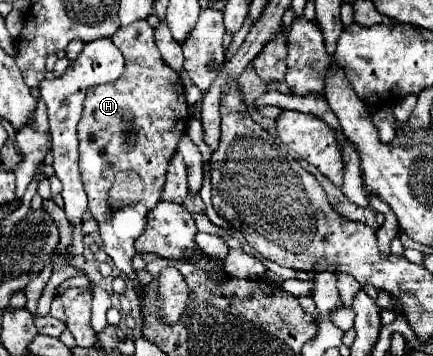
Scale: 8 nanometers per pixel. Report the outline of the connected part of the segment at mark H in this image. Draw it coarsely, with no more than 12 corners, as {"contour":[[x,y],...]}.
{"contour":[[148,21],[126,69],[86,93],[80,173],[102,247],[130,279],[188,125]]}

